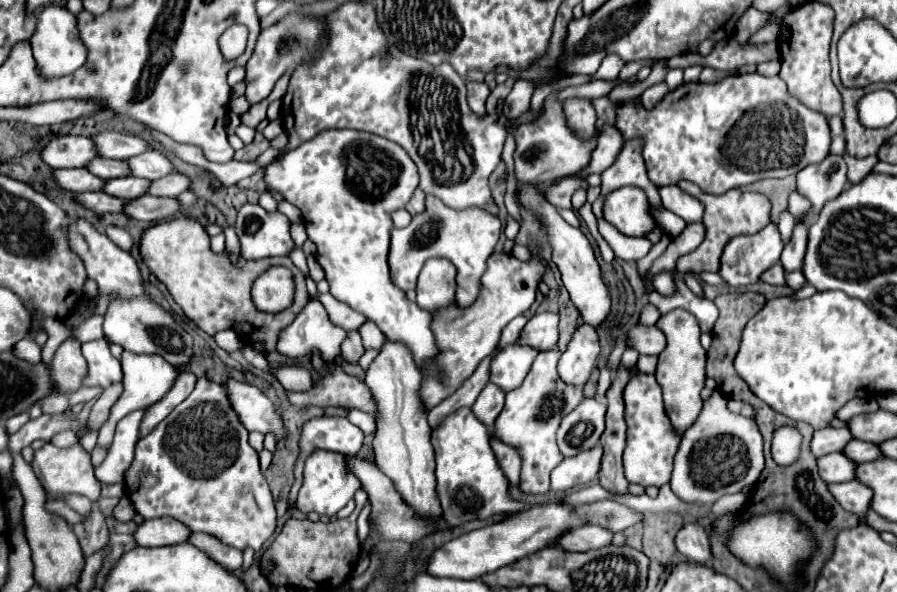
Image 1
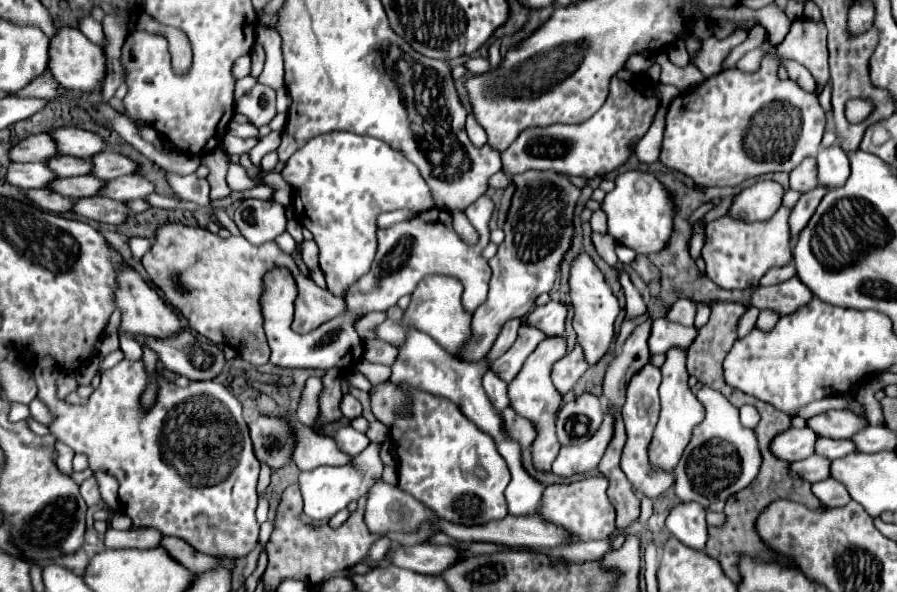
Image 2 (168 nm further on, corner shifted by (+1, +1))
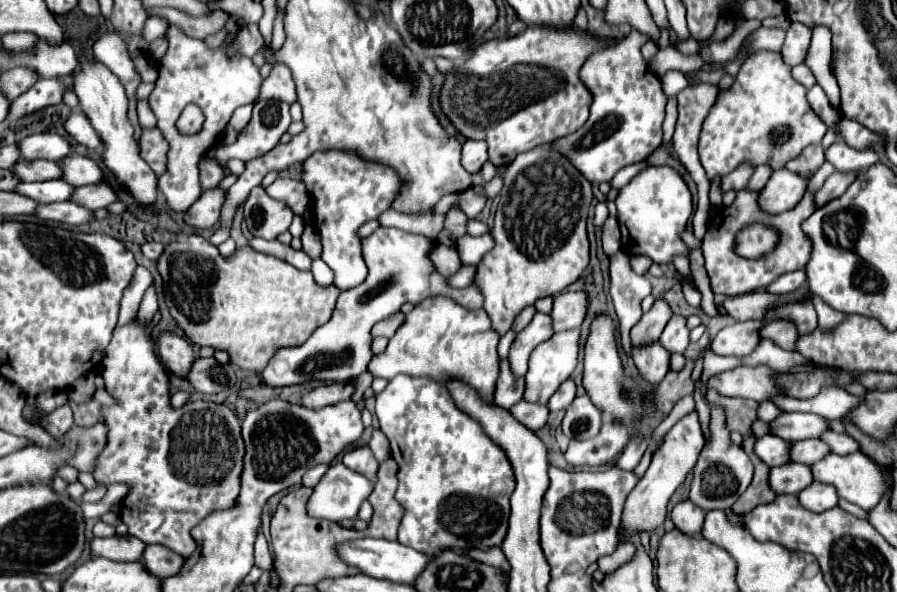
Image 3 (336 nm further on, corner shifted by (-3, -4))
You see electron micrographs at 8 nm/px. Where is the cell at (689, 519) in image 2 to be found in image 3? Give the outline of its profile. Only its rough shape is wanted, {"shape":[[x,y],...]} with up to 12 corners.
{"shape":[[689,499],[677,503],[671,515],[685,535],[701,533],[705,511]]}

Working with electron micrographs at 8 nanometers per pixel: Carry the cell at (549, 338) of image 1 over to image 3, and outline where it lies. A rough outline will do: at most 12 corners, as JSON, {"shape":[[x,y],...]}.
{"shape":[[587,291],[553,297],[553,329],[577,329],[589,309]]}

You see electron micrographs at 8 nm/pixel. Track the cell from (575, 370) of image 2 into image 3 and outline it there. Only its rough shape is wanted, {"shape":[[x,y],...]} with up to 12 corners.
{"shape":[[573,379],[561,383],[549,399],[551,411],[567,409],[575,399]]}

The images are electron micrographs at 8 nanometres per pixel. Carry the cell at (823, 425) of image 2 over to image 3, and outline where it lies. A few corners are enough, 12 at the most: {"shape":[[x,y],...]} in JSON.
{"shape":[[781,413],[769,431],[785,441],[801,441],[827,431],[813,413]]}

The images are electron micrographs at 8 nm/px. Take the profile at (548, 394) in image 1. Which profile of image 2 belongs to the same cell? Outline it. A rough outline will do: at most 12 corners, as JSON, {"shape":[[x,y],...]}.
{"shape":[[565,338],[543,340],[507,390],[511,408],[537,428],[533,466],[551,472],[563,394],[551,368]]}

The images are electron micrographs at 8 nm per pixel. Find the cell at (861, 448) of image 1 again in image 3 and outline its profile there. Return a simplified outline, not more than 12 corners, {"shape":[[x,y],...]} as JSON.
{"shape":[[819,439],[791,443],[793,463],[813,465],[829,453]]}

